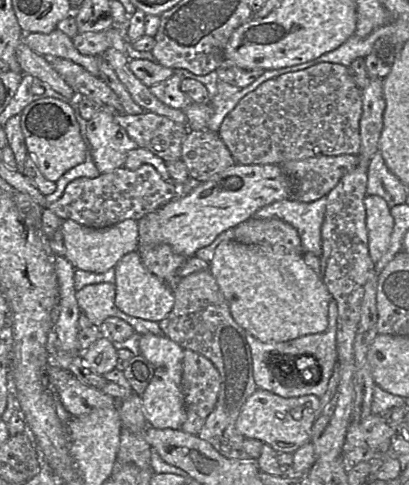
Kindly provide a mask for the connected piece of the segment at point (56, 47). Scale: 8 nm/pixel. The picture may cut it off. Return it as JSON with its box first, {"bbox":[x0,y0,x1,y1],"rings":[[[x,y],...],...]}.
{"bbox":[23,28,99,76],"rings":[[[56,28],[49,34],[25,33],[23,41],[36,53],[46,58],[70,60],[86,71],[99,76],[99,57],[81,54],[73,45],[72,38]]]}

